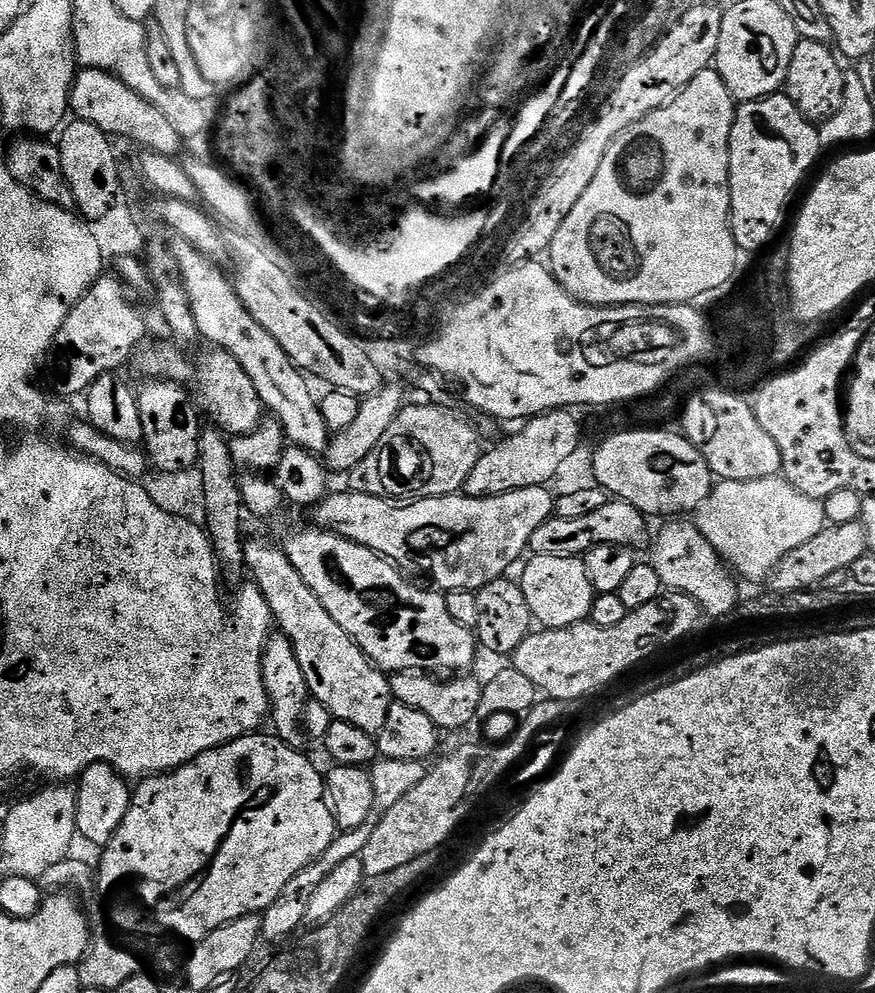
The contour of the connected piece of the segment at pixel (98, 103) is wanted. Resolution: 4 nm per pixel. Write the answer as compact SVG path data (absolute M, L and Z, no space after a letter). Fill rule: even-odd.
M86 68L76 73L76 81L72 83L72 93L68 99L70 112L75 119L85 120L98 130L102 130L106 135L124 140L133 140L136 144L141 144L141 149L166 154L167 156L179 157L182 141L178 130L174 130L174 125L167 120L166 114L158 110L142 94L134 94L126 82L122 82L116 76L110 75L97 68Z

